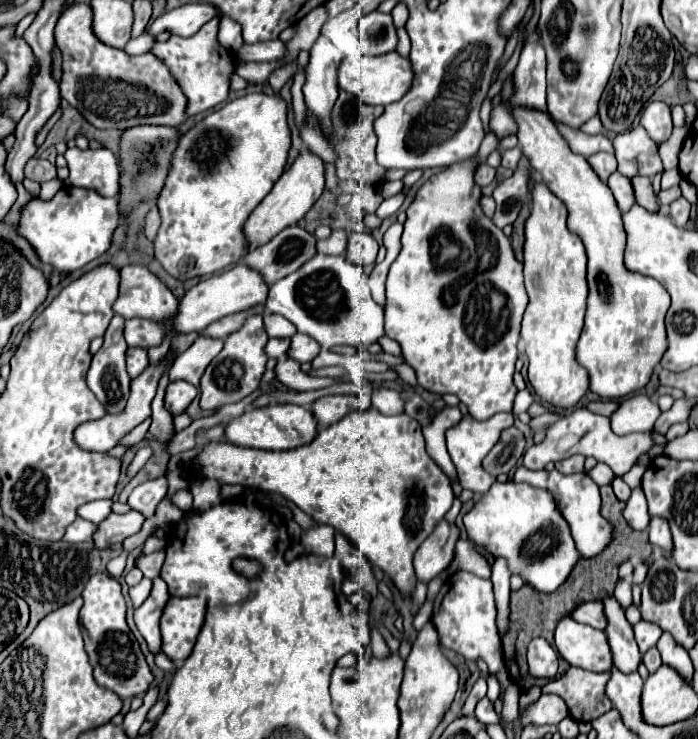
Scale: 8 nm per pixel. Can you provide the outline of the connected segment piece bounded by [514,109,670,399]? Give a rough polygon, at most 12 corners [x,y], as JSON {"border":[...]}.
{"border":[[546,113],[518,141],[586,247],[576,359],[622,399],[668,349],[670,295],[624,265],[610,187]]}

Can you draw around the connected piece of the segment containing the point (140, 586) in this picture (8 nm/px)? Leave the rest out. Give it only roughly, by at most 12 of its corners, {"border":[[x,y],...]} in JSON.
{"border":[[145,577],[129,588],[134,607],[140,607],[150,595],[152,581]]}

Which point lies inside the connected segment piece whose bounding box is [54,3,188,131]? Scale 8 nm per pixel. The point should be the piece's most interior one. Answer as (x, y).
(150, 95)

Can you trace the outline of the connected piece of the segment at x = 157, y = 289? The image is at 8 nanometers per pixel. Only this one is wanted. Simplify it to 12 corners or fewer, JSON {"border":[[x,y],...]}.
{"border":[[144,265],[122,267],[114,311],[162,321],[178,299]]}

